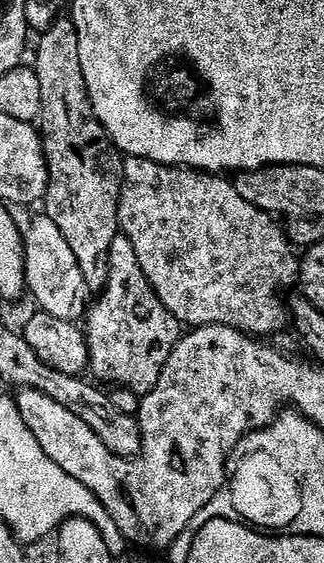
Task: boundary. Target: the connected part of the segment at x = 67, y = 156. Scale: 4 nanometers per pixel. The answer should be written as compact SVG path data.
M59 17L49 30L41 32L38 43L38 56L32 61L32 68L40 81L42 111L40 116L40 134L42 151L46 155L46 164L50 170L50 184L44 200L44 214L56 221L60 233L68 240L80 270L84 272L84 281L92 293L101 293L106 287L110 272L110 254L112 241L120 234L118 225L118 206L122 192L122 164L124 156L115 147L104 125L92 109L88 89L84 85L84 69L80 69L80 45L74 20Z

